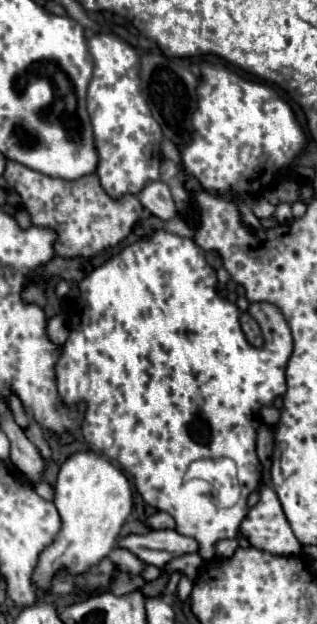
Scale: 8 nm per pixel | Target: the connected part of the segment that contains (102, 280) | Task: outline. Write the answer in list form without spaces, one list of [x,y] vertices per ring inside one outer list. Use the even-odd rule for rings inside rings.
[[[158,230],[150,238],[143,238],[132,245],[125,246],[116,257],[112,257],[104,265],[96,267],[88,277],[84,277],[78,283],[80,297],[78,297],[78,305],[76,305],[74,313],[70,315],[70,337],[62,347],[60,359],[56,361],[56,387],[62,397],[62,403],[66,407],[76,407],[80,401],[88,403],[86,417],[84,417],[84,439],[88,443],[92,443],[92,447],[96,451],[100,451],[104,457],[118,461],[122,465],[122,469],[132,475],[134,485],[136,485],[138,493],[142,495],[142,499],[150,507],[170,513],[176,521],[176,527],[174,527],[176,533],[194,537],[200,543],[200,555],[204,559],[214,557],[214,543],[216,541],[236,537],[240,521],[246,517],[246,515],[242,515],[242,513],[246,513],[246,499],[258,487],[260,461],[256,457],[256,429],[260,425],[260,407],[272,405],[274,397],[278,397],[286,391],[286,361],[292,353],[292,345],[288,345],[286,337],[282,343],[282,351],[272,353],[272,349],[268,349],[264,345],[260,348],[252,347],[240,329],[238,307],[234,303],[218,297],[214,287],[216,287],[216,271],[206,263],[204,251],[188,237],[178,237],[168,231]],[[218,457],[230,457],[238,465],[238,475],[240,475],[240,485],[242,485],[242,501],[240,501],[240,507],[236,507],[238,515],[230,515],[230,509],[216,509],[216,507],[212,509],[212,507],[206,507],[206,503],[192,503],[186,499],[186,493],[182,491],[182,479],[184,479],[184,473],[192,461],[218,459]]]

